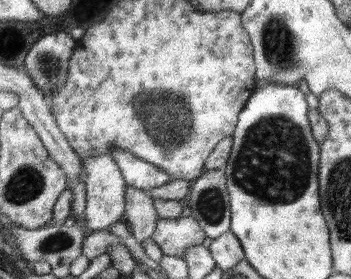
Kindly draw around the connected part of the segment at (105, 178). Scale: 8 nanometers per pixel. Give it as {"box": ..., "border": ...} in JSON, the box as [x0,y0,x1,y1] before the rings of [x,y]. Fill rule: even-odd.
{"box":[82,156,127,233],"border":[[[92,156],[82,160],[87,190],[85,216],[88,226],[87,233],[107,230],[112,224],[123,221],[125,214],[125,190],[127,182],[111,156]]]}

